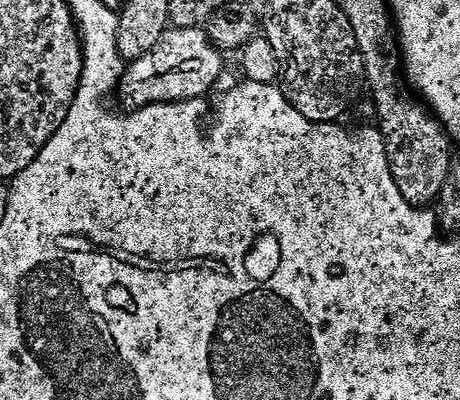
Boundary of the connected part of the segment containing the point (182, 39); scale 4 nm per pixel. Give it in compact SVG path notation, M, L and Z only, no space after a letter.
M171 27L165 31L153 50L129 63L118 85L119 95L130 96L131 107L150 104L173 104L201 99L222 74L221 51L213 47L205 29Z

